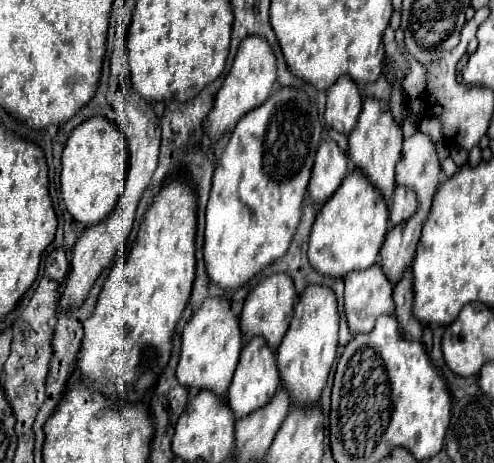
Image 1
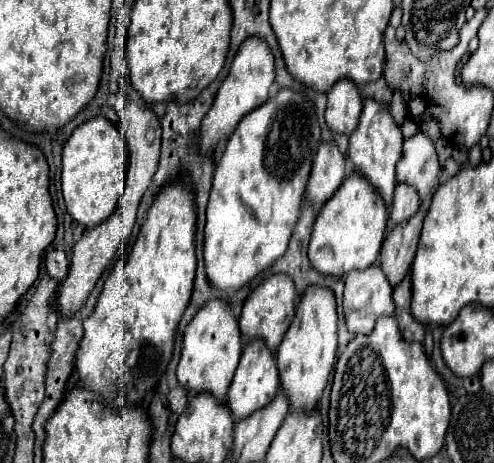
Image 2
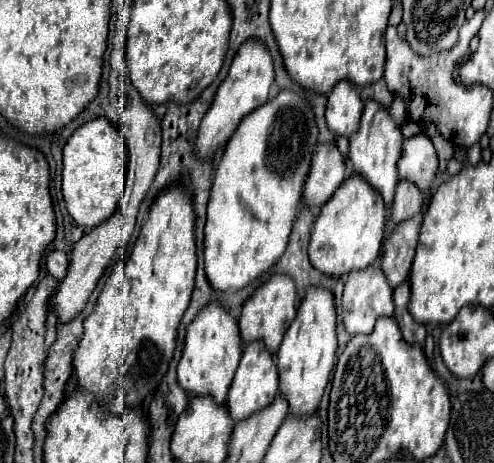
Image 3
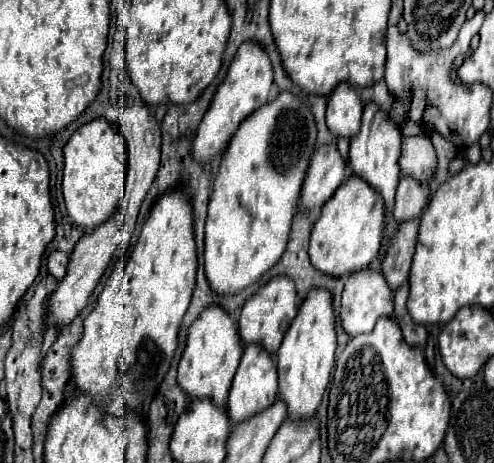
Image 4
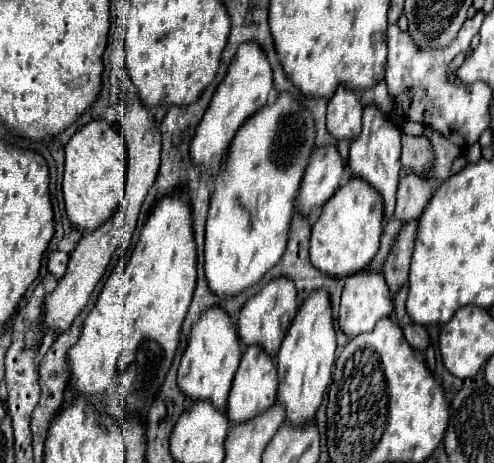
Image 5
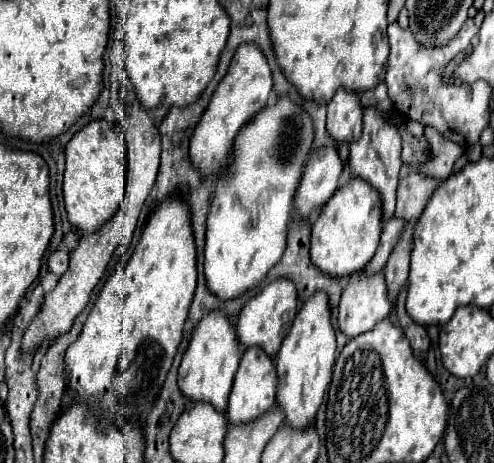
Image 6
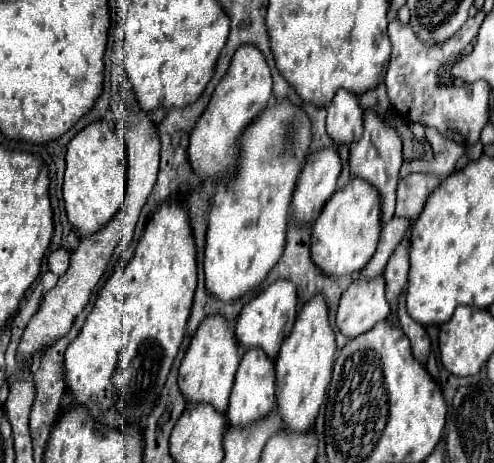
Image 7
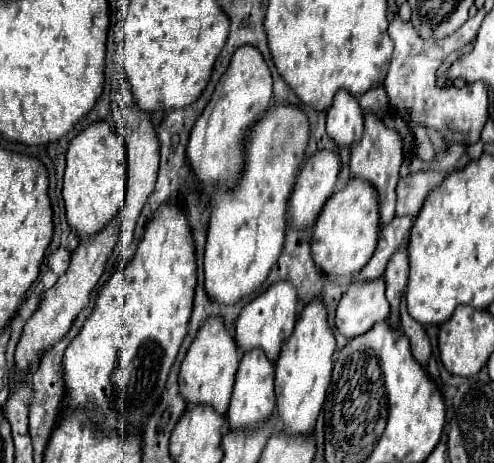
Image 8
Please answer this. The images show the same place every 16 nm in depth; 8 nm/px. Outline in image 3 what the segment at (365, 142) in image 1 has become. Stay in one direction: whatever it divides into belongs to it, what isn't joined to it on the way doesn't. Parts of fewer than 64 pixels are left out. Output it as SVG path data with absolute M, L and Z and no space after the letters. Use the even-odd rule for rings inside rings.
M374 100L364 102L362 118L360 118L360 128L350 136L350 152L348 158L354 166L354 170L364 176L384 198L386 208L392 206L394 190L396 190L396 164L400 160L400 150L402 150L402 132L400 126L392 120L390 112Z

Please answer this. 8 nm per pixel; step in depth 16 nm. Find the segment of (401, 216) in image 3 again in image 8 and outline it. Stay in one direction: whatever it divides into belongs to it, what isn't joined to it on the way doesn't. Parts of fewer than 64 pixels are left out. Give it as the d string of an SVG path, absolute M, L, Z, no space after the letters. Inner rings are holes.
M416 172L400 178L398 182L398 204L396 216L410 216L416 218L420 208L424 206L426 196L444 180L444 174L436 172Z

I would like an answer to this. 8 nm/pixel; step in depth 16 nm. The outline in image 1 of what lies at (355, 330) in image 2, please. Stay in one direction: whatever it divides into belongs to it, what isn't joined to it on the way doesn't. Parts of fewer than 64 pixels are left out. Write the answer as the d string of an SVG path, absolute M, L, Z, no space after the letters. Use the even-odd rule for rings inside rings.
M380 264L364 272L346 276L344 312L352 332L370 332L380 314L394 314L394 284L386 278Z

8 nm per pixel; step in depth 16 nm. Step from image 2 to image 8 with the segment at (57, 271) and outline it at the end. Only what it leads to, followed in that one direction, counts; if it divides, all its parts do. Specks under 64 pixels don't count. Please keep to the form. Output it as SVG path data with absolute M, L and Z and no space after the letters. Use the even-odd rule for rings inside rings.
M58 248L48 256L48 266L58 276L62 276L66 272L68 264L70 264L70 252L66 248Z

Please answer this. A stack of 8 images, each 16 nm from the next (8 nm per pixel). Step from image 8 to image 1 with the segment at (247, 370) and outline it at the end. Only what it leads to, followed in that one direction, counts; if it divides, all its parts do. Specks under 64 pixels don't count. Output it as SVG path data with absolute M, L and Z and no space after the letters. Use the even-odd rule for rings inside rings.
M254 336L246 342L246 346L240 352L240 362L236 366L232 384L230 384L228 394L226 394L228 406L232 408L236 418L248 416L250 412L262 408L274 396L274 392L280 388L280 384L282 382L280 382L280 374L278 374L278 368L276 368L274 352L268 348L268 344L262 336Z

